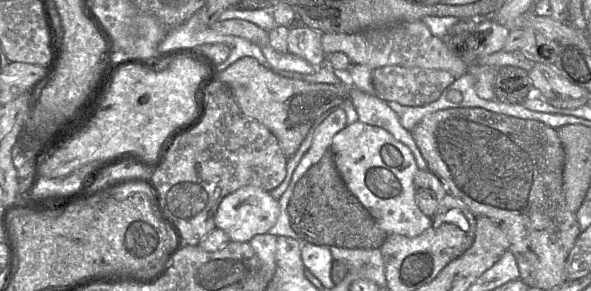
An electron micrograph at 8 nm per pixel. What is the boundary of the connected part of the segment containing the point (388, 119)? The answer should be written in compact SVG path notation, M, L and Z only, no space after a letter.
M354 87L349 88L349 99L356 109L358 121L387 130L411 150L420 170L429 170L411 132L402 126L398 115L384 100L376 94L367 94Z

